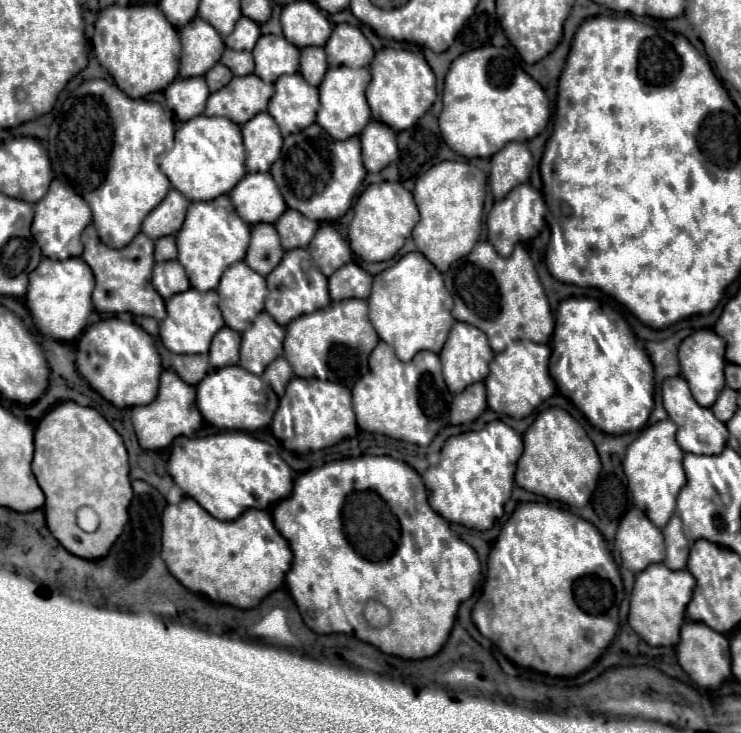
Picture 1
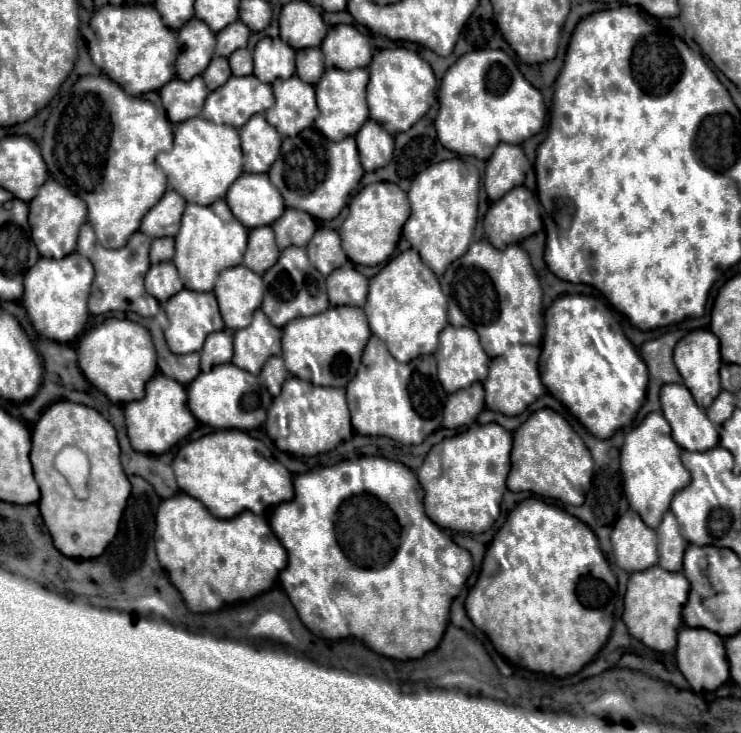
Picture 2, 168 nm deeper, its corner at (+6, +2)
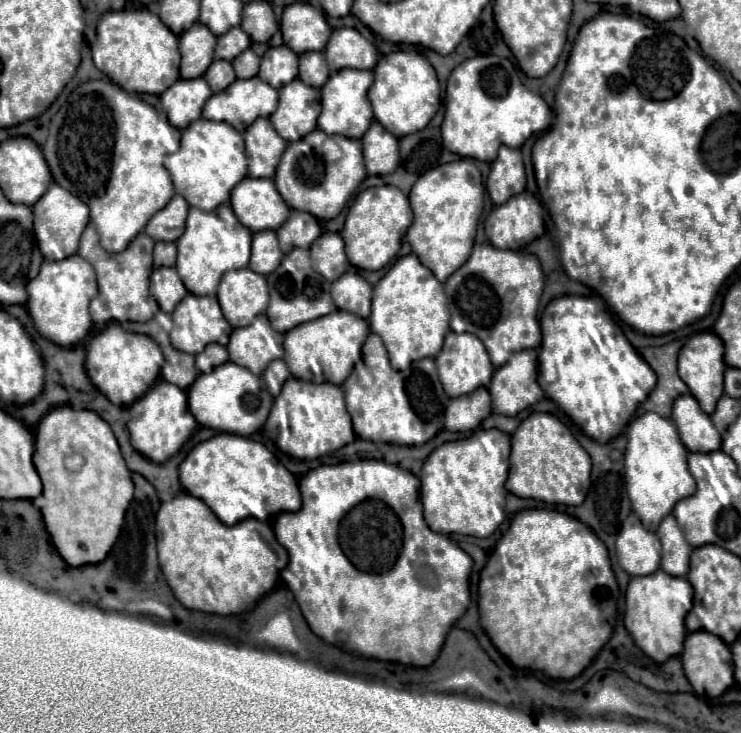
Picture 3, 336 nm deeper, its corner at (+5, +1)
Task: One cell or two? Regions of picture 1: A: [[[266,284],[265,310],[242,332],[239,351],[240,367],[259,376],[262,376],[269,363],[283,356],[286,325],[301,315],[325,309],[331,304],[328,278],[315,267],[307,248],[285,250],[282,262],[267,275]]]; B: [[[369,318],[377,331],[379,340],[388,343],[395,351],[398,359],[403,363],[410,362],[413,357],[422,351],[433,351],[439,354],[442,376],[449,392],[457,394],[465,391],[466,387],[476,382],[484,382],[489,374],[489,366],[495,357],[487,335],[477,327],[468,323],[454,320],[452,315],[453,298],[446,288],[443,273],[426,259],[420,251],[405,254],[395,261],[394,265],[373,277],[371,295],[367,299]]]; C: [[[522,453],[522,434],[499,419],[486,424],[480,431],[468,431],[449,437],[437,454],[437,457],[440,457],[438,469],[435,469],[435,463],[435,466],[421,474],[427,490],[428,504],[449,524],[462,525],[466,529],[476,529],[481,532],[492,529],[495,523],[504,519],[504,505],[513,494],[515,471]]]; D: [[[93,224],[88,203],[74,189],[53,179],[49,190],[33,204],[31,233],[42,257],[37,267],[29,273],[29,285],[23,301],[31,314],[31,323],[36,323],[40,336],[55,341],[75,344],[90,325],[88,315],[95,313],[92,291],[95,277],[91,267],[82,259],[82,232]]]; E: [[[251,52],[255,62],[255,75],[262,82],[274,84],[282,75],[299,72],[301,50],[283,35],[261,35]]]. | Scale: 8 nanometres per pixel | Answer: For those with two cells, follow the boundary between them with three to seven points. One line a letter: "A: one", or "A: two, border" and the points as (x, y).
A: two, border (264, 310), (274, 319), (284, 328)
B: two, border (455, 320), (447, 337), (439, 353)
C: one
D: two, border (81, 256), (70, 256), (65, 259), (42, 257)
E: one

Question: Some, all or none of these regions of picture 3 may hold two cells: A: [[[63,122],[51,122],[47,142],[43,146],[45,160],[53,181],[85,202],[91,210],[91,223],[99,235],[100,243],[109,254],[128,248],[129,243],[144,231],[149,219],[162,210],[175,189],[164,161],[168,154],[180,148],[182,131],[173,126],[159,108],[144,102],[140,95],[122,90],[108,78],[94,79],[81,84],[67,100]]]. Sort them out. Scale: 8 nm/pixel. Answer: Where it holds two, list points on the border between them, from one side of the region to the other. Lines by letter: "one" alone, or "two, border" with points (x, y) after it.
A: one

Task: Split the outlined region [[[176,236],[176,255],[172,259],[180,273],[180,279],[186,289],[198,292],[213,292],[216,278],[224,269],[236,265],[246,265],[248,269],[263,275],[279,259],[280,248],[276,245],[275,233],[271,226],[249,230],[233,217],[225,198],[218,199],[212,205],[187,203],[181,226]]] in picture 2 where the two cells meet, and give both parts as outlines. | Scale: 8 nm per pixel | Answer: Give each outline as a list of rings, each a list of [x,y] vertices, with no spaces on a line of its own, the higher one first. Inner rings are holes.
[[[225,198],[218,199],[212,205],[187,203],[180,230],[175,235],[176,255],[172,259],[184,287],[191,291],[213,292],[220,272],[242,264],[248,235],[249,229],[233,217]]]
[[[271,226],[249,230],[247,249],[244,252],[242,264],[248,269],[263,275],[265,271],[273,267],[279,259],[280,248],[276,245],[275,233]]]

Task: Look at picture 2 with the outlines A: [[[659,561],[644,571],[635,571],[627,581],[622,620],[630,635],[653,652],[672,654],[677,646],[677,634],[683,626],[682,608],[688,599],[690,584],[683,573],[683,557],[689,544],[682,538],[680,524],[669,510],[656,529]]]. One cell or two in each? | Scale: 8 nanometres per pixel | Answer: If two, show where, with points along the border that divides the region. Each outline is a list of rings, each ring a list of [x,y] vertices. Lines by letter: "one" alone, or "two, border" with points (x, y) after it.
A: two, border (656, 564), (669, 571), (682, 572)

